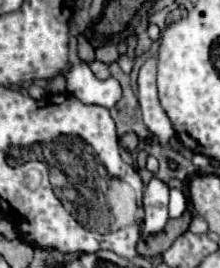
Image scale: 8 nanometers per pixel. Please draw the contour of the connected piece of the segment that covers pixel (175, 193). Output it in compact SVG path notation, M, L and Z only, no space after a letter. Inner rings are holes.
M171 189L169 197L169 217L181 217L187 211L187 197L181 189Z

